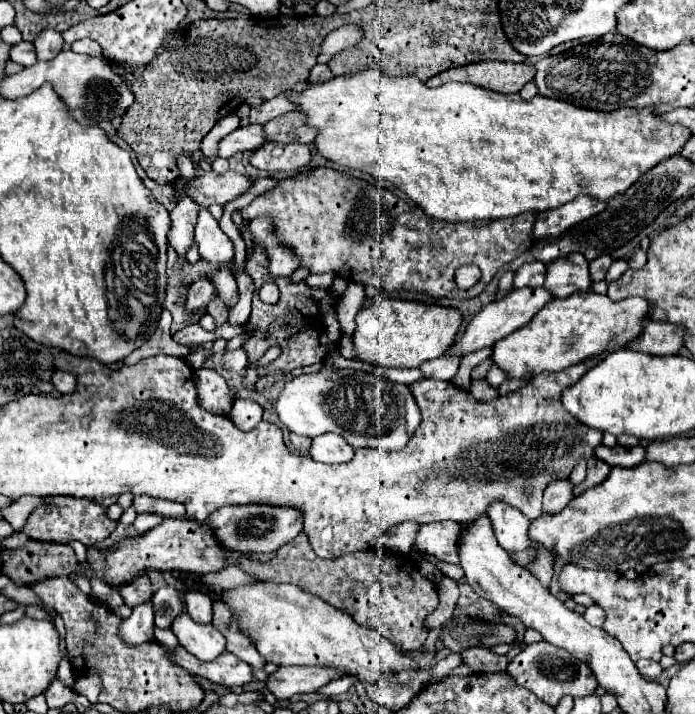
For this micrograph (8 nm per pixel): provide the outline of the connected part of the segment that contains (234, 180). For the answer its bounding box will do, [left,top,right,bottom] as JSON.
[174,170,252,206]

